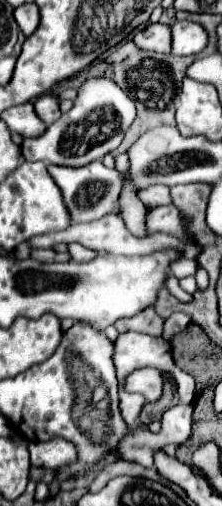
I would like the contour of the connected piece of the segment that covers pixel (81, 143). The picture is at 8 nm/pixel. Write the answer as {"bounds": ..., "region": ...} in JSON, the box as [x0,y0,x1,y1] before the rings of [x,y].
{"bounds":[22,78,134,166],"region":[[[90,78],[80,88],[70,112],[62,114],[60,120],[50,124],[42,136],[24,138],[22,156],[28,162],[42,160],[46,164],[58,166],[86,166],[88,162],[100,160],[120,146],[126,130],[134,122],[134,116],[134,100],[128,98],[120,86],[116,86],[110,78]]]}

